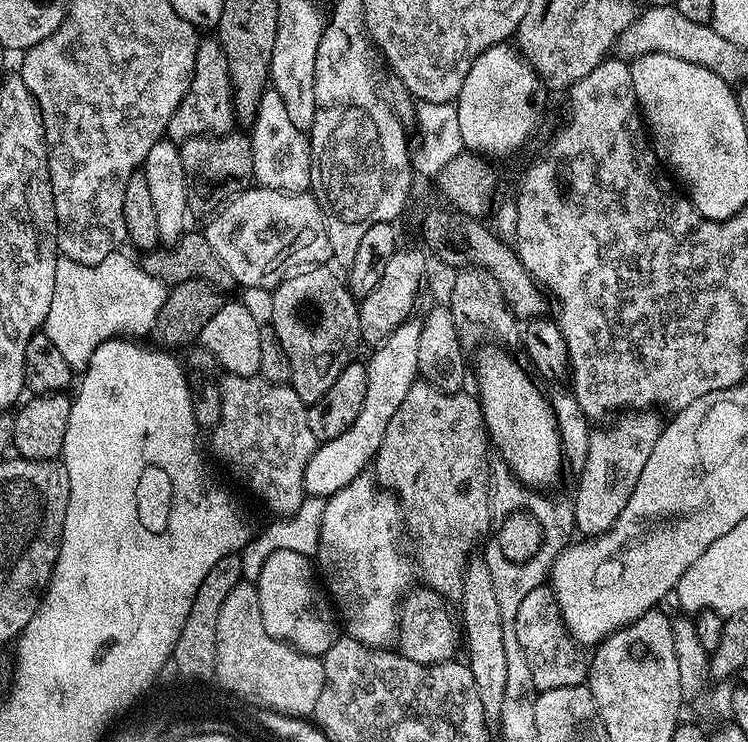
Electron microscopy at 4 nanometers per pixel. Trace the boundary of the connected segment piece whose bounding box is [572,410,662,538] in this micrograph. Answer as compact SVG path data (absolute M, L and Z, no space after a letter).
M628 410L617 415L609 428L589 431L586 462L578 472L580 481L572 505L575 531L581 537L591 538L610 531L618 514L626 510L626 502L630 502L630 494L634 494L634 486L638 486L638 478L646 467L646 458L650 458L650 450L654 450L654 442L660 437L662 420L656 415L652 410Z

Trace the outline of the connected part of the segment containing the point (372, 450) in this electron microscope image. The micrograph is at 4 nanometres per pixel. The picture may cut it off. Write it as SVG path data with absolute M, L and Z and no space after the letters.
M410 318L390 334L383 344L375 345L372 357L366 360L368 365L368 389L366 402L358 418L354 418L354 426L346 430L346 434L338 434L338 438L325 440L317 447L316 452L306 462L304 475L304 491L309 496L333 496L342 486L350 486L354 478L365 471L364 468L375 461L378 450L382 446L382 438L386 438L386 426L390 426L390 418L394 418L394 410L402 406L410 386L414 386L420 371L418 370L418 338L422 338L422 323L419 319Z

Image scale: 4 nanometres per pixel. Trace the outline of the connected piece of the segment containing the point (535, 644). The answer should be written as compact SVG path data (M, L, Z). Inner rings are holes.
M541 586L526 594L526 599L522 601L522 606L518 610L516 629L518 643L526 653L526 663L530 666L537 693L559 687L578 687L587 681L588 664L580 664L581 649L564 624L551 587Z

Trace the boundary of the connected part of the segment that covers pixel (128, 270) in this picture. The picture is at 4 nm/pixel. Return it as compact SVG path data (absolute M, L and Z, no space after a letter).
M120 250L111 252L97 264L79 264L63 258L56 261L54 298L42 331L58 346L73 370L87 368L102 342L148 336L166 302L169 285L146 274L135 259L124 254Z

